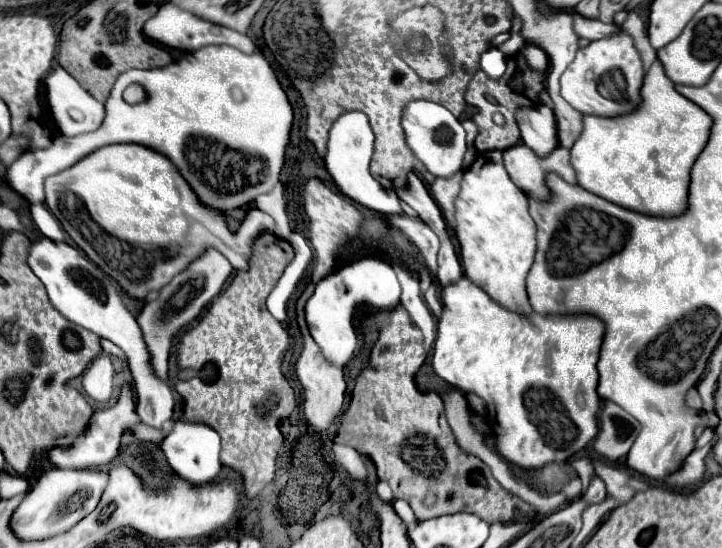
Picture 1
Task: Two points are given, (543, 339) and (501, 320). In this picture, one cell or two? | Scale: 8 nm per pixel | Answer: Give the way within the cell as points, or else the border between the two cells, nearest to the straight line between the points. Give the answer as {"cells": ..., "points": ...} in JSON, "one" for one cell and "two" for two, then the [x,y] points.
{"cells":"one","points":[[527,326]]}

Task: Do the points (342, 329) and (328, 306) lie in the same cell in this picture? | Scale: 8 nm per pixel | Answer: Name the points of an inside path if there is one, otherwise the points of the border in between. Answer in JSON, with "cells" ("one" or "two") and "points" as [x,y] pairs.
{"cells":"one","points":[[336,318]]}

